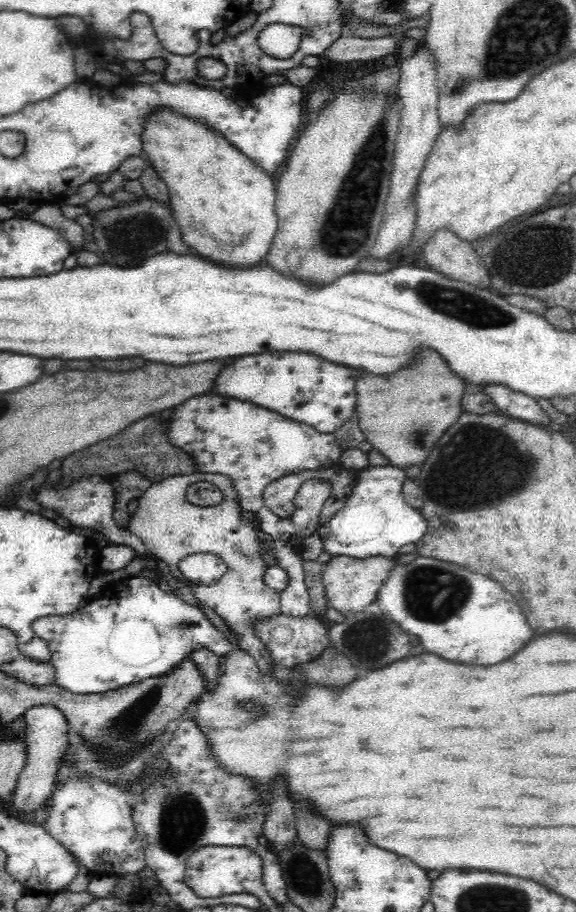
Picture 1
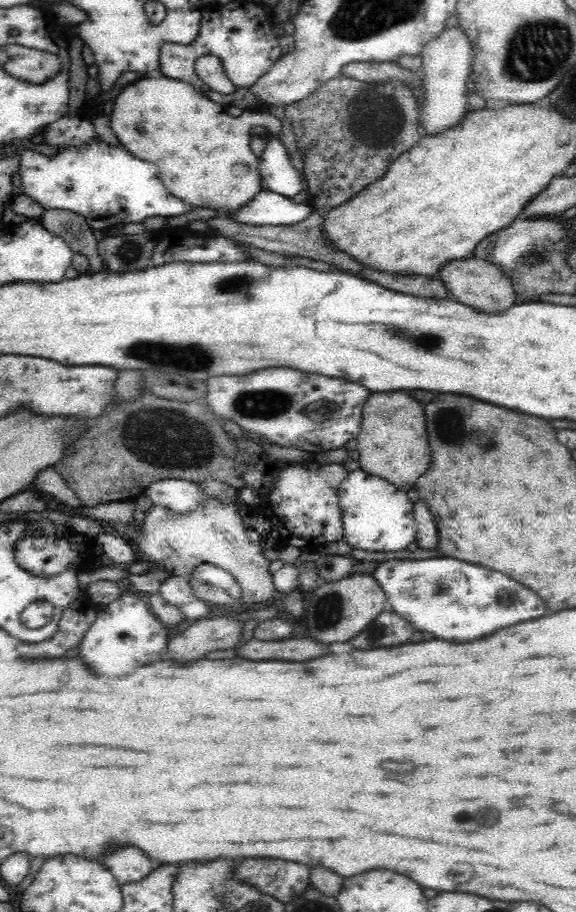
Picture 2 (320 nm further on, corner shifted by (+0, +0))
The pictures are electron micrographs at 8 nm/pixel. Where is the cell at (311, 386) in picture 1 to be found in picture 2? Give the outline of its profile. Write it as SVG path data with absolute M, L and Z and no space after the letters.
M268 367L240 376L220 375L206 382L206 404L216 418L228 418L243 431L266 438L271 444L312 453L342 449L348 441L358 438L363 419L360 406L370 394L357 382L288 367Z

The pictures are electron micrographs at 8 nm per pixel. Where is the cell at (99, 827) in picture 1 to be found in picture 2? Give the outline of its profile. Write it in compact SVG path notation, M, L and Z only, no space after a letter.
M114 848L104 858L104 864L112 870L115 879L120 885L140 882L144 874L154 870L148 856L138 848Z

